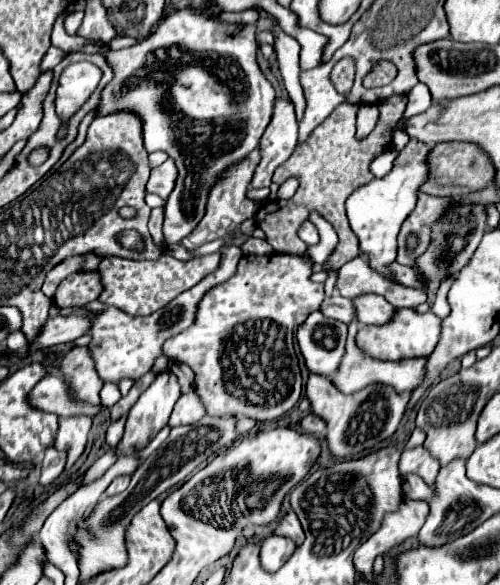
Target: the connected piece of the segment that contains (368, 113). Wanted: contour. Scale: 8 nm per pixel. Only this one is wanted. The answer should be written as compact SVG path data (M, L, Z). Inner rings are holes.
M361 104L356 119L356 138L366 138L375 128L379 118L376 104Z

